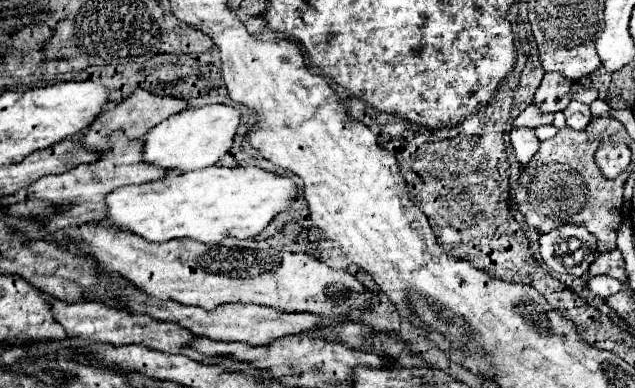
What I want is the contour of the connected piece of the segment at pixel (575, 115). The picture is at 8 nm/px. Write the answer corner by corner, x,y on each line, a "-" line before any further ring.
572,101
566,109
564,109
564,115
566,115
566,125
574,131
582,131
588,127
590,119
592,119
592,113
590,113
590,107
580,103
580,101

